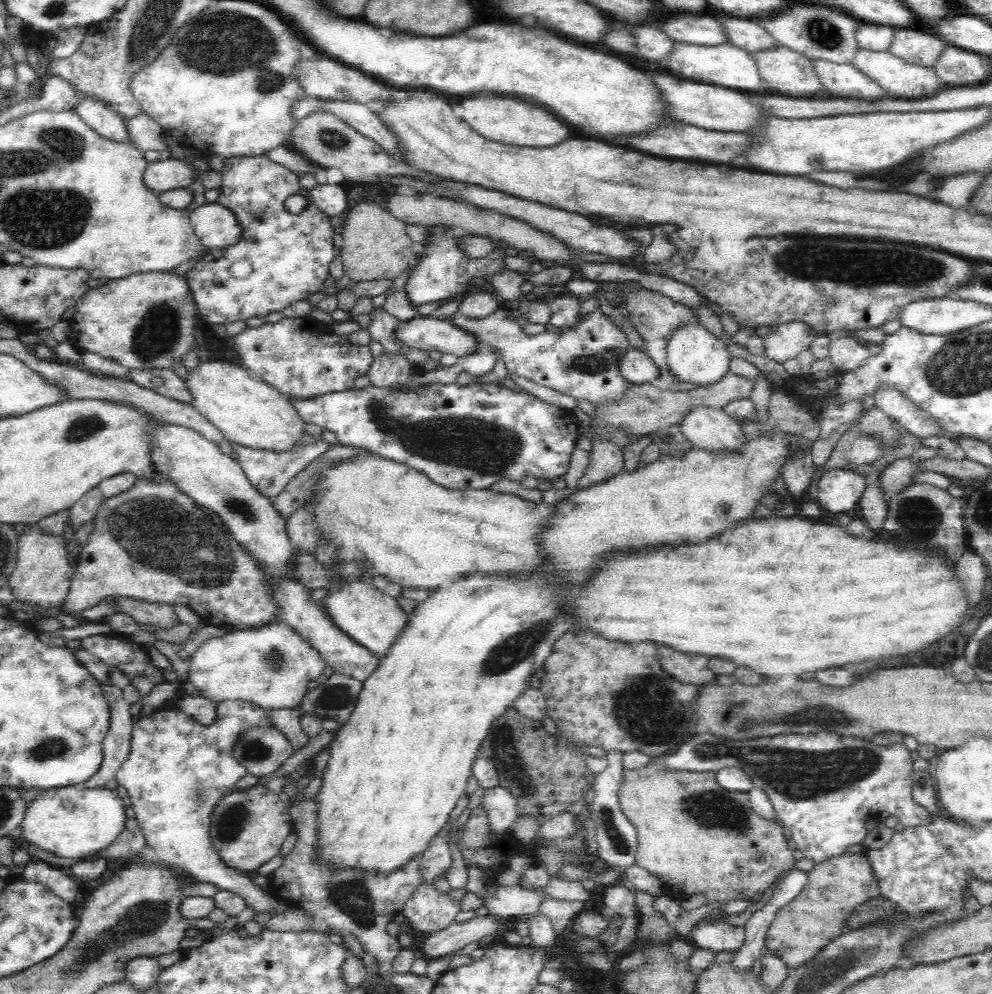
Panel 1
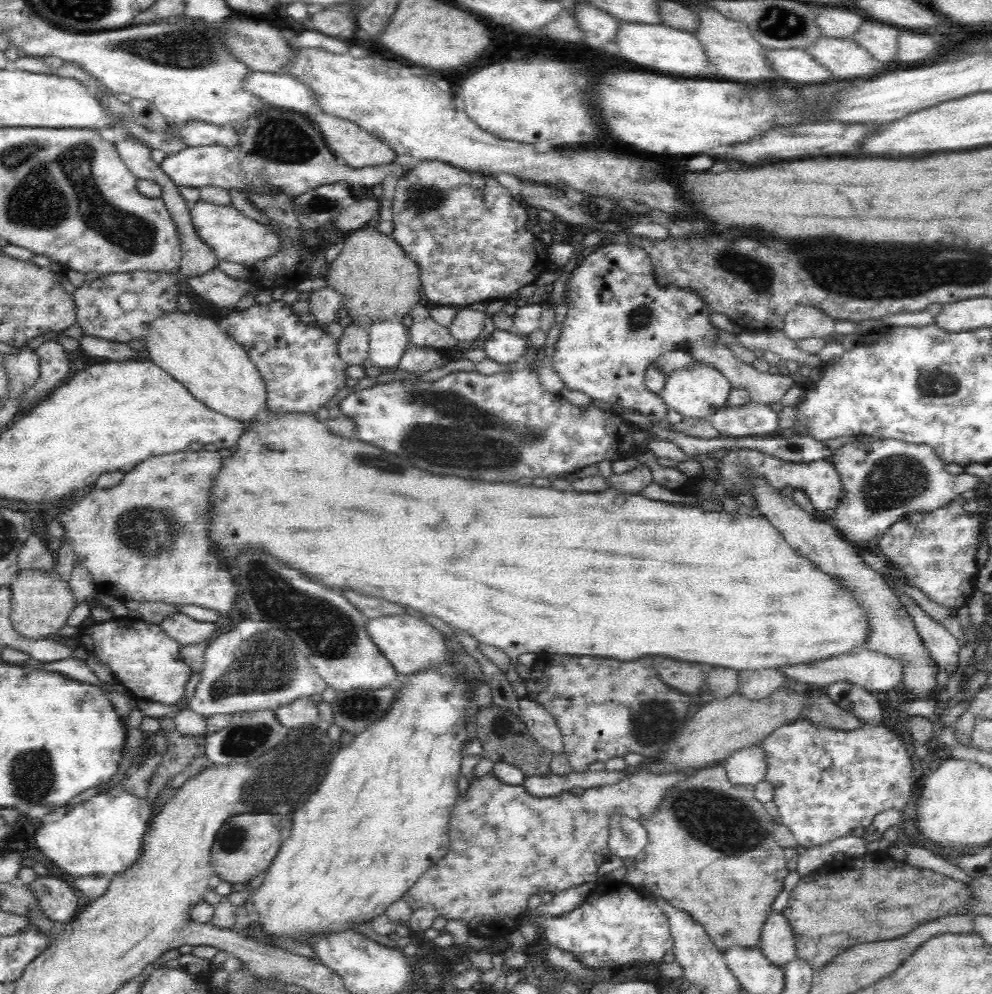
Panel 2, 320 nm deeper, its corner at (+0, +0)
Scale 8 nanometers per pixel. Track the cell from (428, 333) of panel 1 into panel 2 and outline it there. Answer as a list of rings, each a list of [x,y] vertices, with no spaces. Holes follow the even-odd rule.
[[[501,328],[494,330],[480,345],[485,348],[486,357],[501,366],[519,363],[527,349],[526,341],[520,335]]]

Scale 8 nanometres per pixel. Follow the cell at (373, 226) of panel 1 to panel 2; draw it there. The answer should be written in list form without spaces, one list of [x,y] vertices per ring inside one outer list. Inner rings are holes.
[[[371,224],[365,229],[352,232],[350,235],[347,235],[345,243],[342,245],[343,249],[341,254],[331,263],[331,268],[329,269],[329,274],[325,276],[327,286],[332,288],[335,292],[340,294],[340,297],[343,299],[343,308],[346,309],[347,315],[351,318],[350,325],[354,327],[366,328],[366,331],[369,332],[369,326],[372,326],[372,323],[388,321],[391,318],[404,318],[404,316],[410,316],[412,310],[416,310],[416,306],[420,306],[421,295],[422,295],[422,286],[419,279],[419,269],[418,266],[404,253],[404,250],[389,236],[384,236],[380,234],[374,226]]]

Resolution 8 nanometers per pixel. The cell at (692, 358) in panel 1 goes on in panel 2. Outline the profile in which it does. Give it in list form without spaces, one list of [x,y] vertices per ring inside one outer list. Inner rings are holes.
[[[700,363],[698,366],[692,366],[690,370],[674,372],[667,376],[661,397],[667,408],[675,410],[682,418],[706,419],[727,406],[732,389],[732,385],[718,370]]]

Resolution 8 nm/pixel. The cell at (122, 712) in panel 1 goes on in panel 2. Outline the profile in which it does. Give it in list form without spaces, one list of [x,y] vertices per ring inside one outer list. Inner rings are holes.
[[[72,656],[64,660],[56,660],[54,662],[40,662],[30,657],[22,663],[23,667],[48,670],[50,672],[60,673],[72,680],[79,680],[83,683],[90,683],[100,687],[100,680],[94,672],[86,665],[85,656]]]

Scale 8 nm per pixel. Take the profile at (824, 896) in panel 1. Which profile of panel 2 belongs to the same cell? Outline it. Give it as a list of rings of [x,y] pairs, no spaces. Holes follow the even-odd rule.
[[[884,864],[868,865],[861,869],[850,869],[832,873],[828,884],[820,884],[816,876],[806,882],[806,876],[798,881],[791,891],[787,907],[782,911],[791,922],[796,939],[797,956],[805,958],[814,972],[819,973],[837,956],[853,946],[903,937],[921,924],[950,915],[967,913],[967,906],[975,899],[969,885],[956,881],[930,869],[921,869],[904,864],[900,868],[886,868]]]

